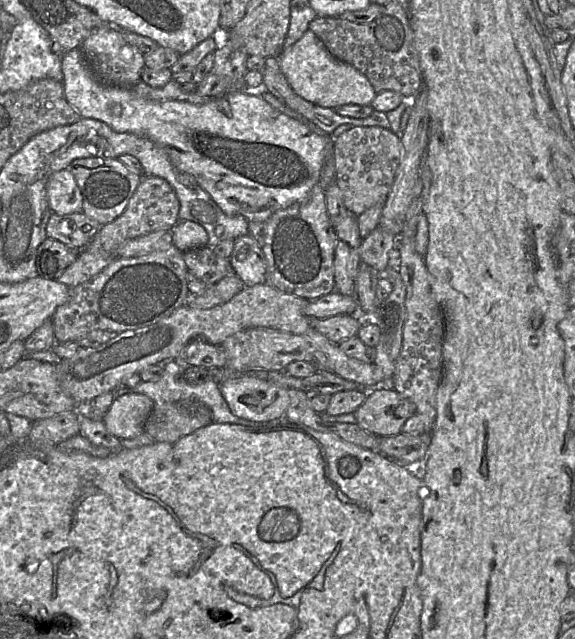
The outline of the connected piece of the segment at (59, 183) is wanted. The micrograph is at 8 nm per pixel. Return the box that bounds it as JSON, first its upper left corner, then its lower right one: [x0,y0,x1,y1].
[46,169,83,215]

